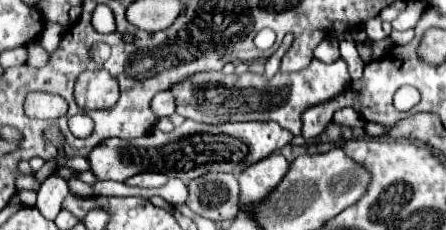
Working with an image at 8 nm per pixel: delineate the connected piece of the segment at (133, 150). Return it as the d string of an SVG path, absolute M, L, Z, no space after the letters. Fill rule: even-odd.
M186 120L180 128L174 128L168 134L162 134L154 128L148 134L132 140L108 138L100 142L94 148L94 152L90 152L86 158L96 180L124 182L126 178L140 172L162 172L168 176L182 178L184 182L190 182L208 172L240 174L250 164L256 164L258 160L290 144L292 138L294 136L290 132L286 132L280 124L274 122L236 122L212 126Z

